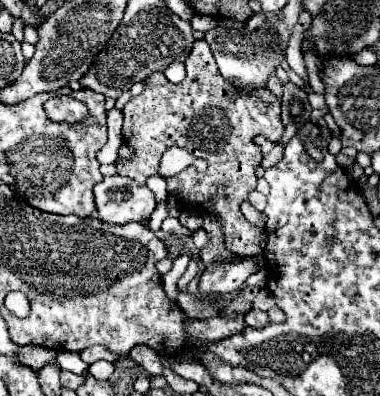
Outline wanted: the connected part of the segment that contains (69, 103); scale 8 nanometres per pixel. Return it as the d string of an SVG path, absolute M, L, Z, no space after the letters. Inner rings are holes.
M62 95L62 97L50 97L44 105L46 109L46 115L52 119L52 121L68 121L68 123L74 123L74 121L82 121L90 115L86 103L74 99L74 97L68 97L68 95Z

